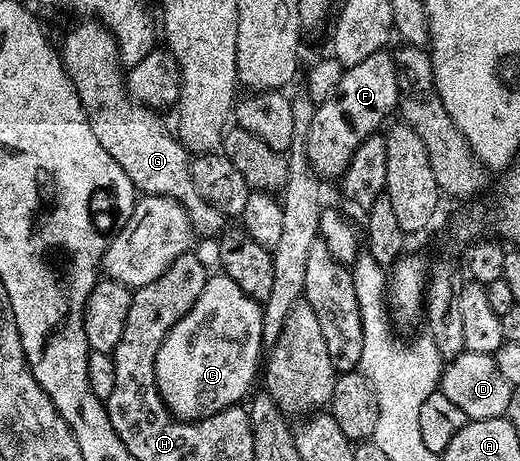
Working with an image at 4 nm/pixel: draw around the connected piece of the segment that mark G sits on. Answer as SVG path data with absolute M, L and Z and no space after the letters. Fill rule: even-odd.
M84 18L81 24L76 24L64 36L64 45L59 45L60 58L64 62L64 69L69 78L74 82L78 98L88 115L90 130L94 130L94 138L98 138L102 150L126 170L126 178L137 190L137 193L145 196L168 196L171 200L178 200L186 210L186 214L192 223L193 233L197 237L213 236L219 237L226 228L226 218L210 202L198 194L198 190L192 181L192 166L190 163L190 153L179 139L174 135L173 129L168 128L160 121L161 113L148 107L147 104L136 100L128 95L126 87L126 72L122 67L122 53L119 44L116 43L115 36L109 28L104 27L95 18Z

